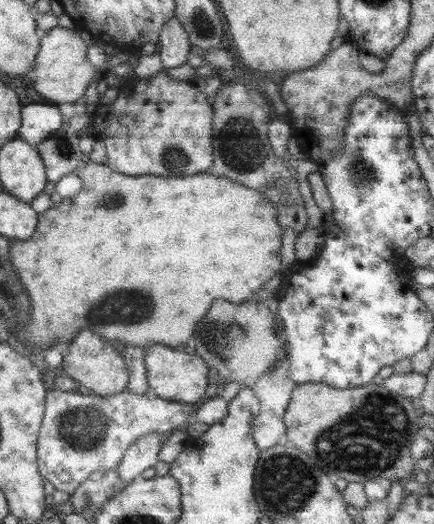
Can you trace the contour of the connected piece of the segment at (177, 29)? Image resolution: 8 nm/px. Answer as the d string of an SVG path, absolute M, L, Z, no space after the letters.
M173 17L161 31L161 45L160 59L164 69L187 64L194 46L189 32L178 17Z

